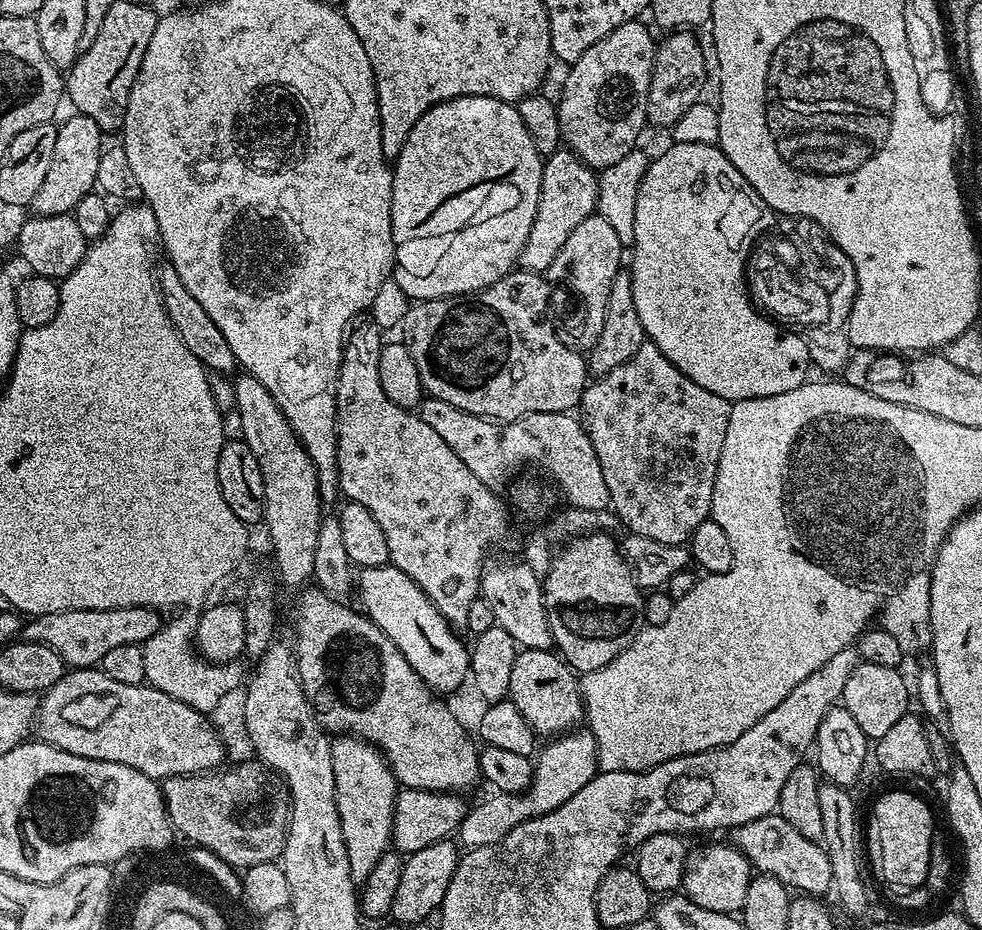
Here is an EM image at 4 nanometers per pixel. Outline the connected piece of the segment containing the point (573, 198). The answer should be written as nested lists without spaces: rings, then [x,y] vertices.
[[[567,146],[543,157],[543,162],[544,177],[538,198],[538,214],[534,218],[534,226],[530,226],[530,238],[518,261],[521,269],[541,274],[547,273],[554,258],[558,258],[558,250],[562,250],[566,238],[570,238],[570,233],[587,216],[596,212],[598,198],[597,173],[587,164],[583,164]]]

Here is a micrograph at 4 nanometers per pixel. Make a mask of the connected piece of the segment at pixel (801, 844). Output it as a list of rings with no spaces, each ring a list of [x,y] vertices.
[[[771,814],[746,822],[731,829],[731,847],[736,848],[752,864],[757,873],[778,878],[790,890],[807,894],[815,898],[823,897],[832,886],[832,867],[828,851],[819,840],[805,838],[798,834],[786,818],[779,814]]]

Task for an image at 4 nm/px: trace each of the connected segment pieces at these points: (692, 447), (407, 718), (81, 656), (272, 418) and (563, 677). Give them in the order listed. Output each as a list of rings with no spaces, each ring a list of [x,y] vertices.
[[[651,342],[638,346],[634,358],[622,362],[622,366],[614,366],[604,376],[595,377],[585,387],[578,416],[590,438],[590,446],[594,446],[594,454],[598,454],[611,511],[616,511],[629,533],[660,543],[687,545],[694,530],[711,517],[714,482],[731,409],[732,404],[726,398],[718,398],[718,394],[702,390],[698,382],[690,382]]]
[[[318,586],[305,587],[299,596],[296,617],[292,620],[292,628],[296,631],[296,674],[309,706],[316,713],[316,721],[325,733],[358,736],[380,749],[396,775],[397,785],[405,788],[464,794],[467,788],[474,787],[476,780],[481,779],[477,741],[468,737],[459,718],[446,705],[432,700],[433,689],[418,678],[402,650],[398,650],[398,646],[394,646],[394,642],[390,642],[390,638],[386,638],[382,629],[363,611],[347,608],[344,602]]]
[[[130,606],[114,610],[66,610],[58,614],[42,614],[33,616],[23,625],[23,639],[38,642],[42,646],[50,646],[64,659],[69,669],[94,668],[102,658],[106,658],[106,650],[115,650],[117,646],[139,644],[143,646],[154,633],[160,631],[161,613],[155,608]]]
[[[240,374],[236,378],[232,400],[240,415],[239,435],[246,446],[254,450],[254,458],[258,458],[258,470],[262,470],[262,524],[263,527],[268,527],[268,536],[272,539],[272,552],[276,555],[275,571],[279,581],[281,578],[286,587],[300,590],[313,579],[314,549],[318,547],[318,530],[322,519],[316,467],[314,462],[310,462],[310,454],[306,454],[302,442],[286,420],[286,414],[282,414],[278,402],[270,398],[270,390],[266,390],[266,386],[262,386],[262,382],[258,382],[258,378],[253,376]]]
[[[525,648],[517,651],[514,670],[510,674],[508,696],[540,738],[555,738],[575,729],[579,725],[576,723],[585,719],[577,673],[552,650]]]

